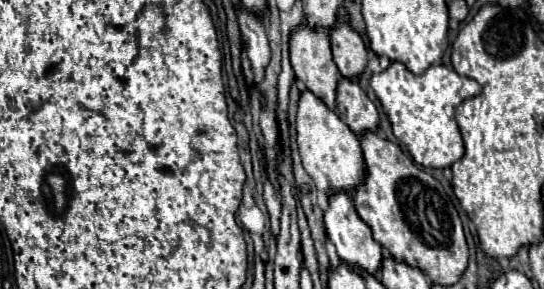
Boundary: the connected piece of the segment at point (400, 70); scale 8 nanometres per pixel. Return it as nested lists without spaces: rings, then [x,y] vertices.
[[[393,62],[387,70],[371,78],[371,88],[391,120],[393,134],[405,144],[417,164],[425,168],[447,168],[465,154],[455,122],[455,108],[481,92],[481,86],[473,78],[463,78],[443,64],[433,64],[421,76],[415,76],[401,62]]]

